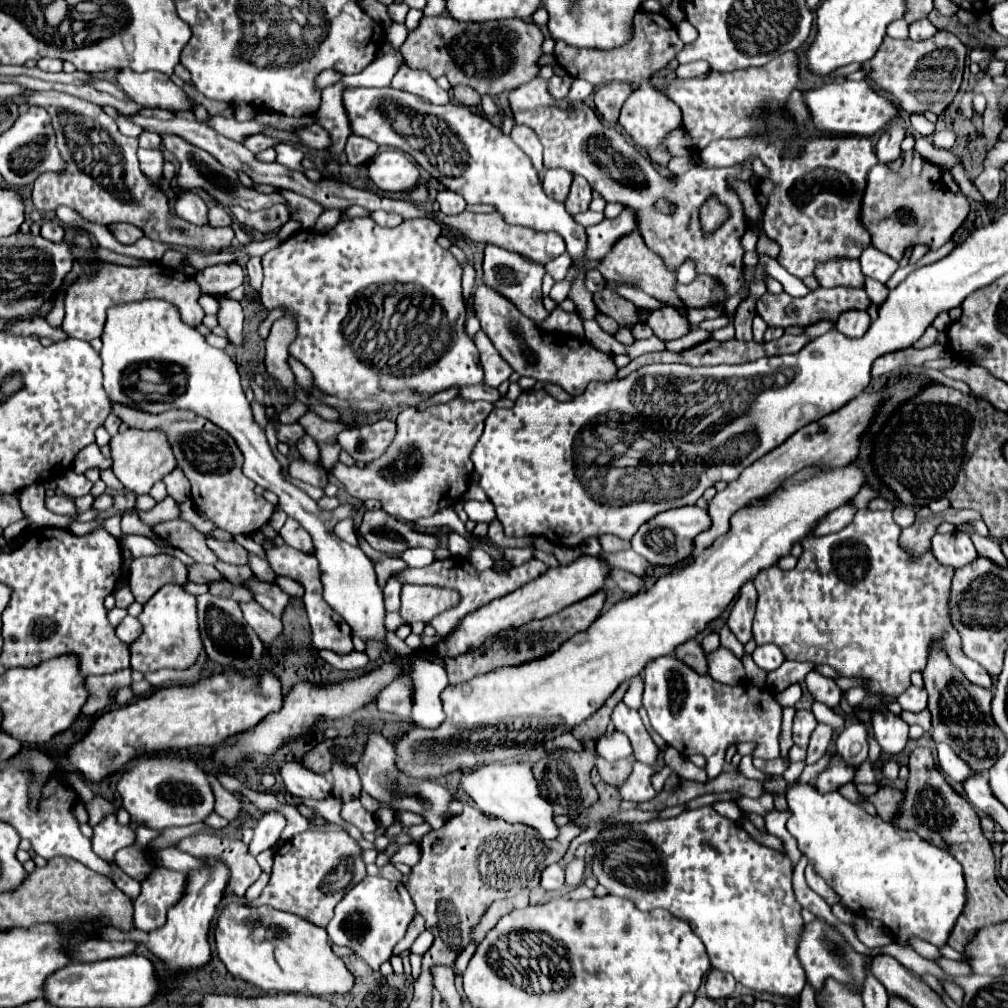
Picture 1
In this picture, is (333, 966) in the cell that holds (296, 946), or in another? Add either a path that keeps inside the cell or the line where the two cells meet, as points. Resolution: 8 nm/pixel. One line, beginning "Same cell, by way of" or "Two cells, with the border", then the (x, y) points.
Same cell, by way of (314, 960)

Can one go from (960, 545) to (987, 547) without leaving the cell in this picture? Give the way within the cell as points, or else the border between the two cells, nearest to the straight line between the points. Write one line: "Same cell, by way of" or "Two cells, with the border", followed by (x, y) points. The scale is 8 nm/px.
Two cells, with the border (957, 532), (964, 533), (965, 535), (968, 535), (968, 538), (971, 538), (971, 541), (973, 542), (975, 549), (977, 550), (978, 556)

